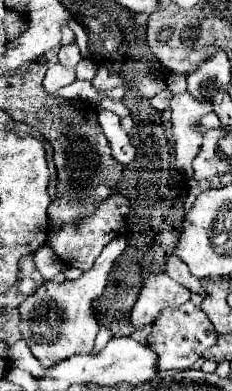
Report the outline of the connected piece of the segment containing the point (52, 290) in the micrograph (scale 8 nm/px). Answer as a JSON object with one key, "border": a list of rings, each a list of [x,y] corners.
{"border":[[[119,234],[95,261],[95,267],[85,271],[79,279],[75,281],[53,281],[57,273],[61,271],[61,261],[55,255],[55,251],[47,245],[43,245],[39,251],[35,251],[35,265],[43,277],[41,287],[29,295],[21,305],[21,323],[19,329],[23,333],[23,341],[29,345],[31,353],[41,361],[43,367],[51,367],[57,361],[69,359],[71,355],[77,353],[89,353],[95,345],[95,337],[99,331],[99,319],[93,303],[101,299],[105,285],[107,285],[107,275],[115,263],[115,259],[123,253],[127,247],[127,235]]]}

